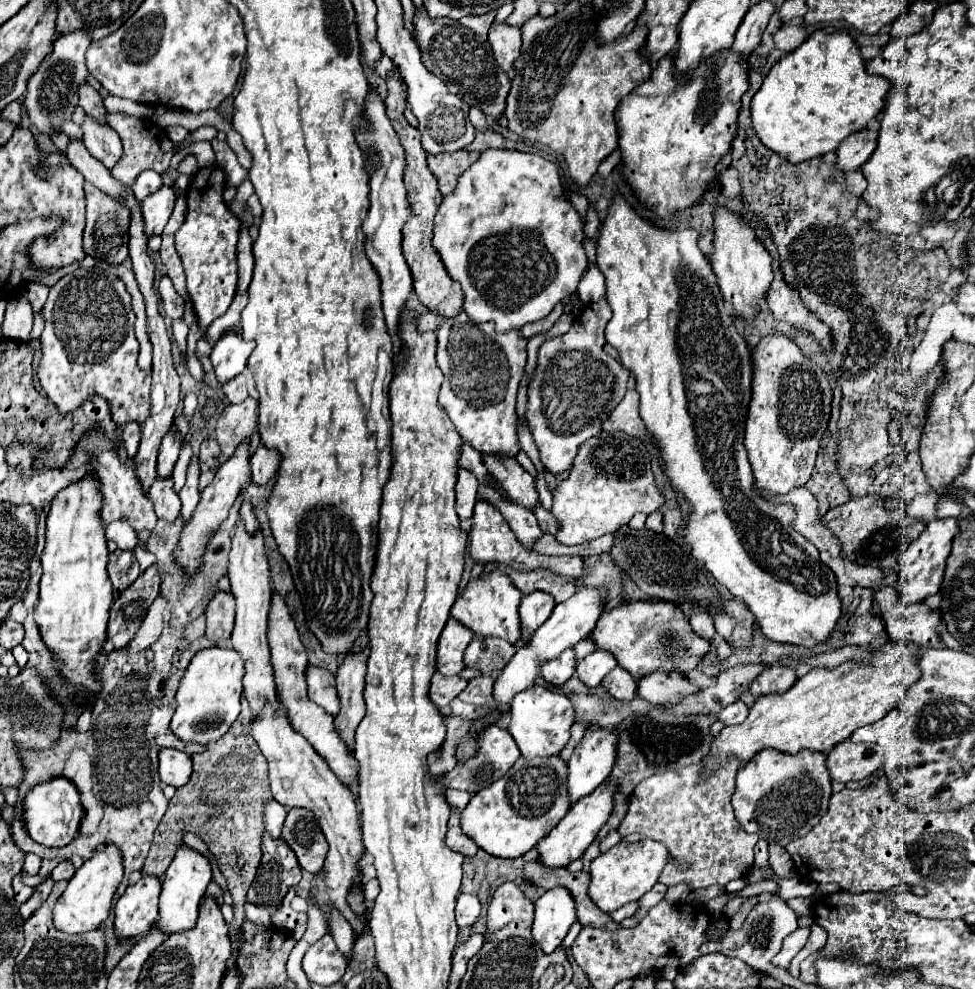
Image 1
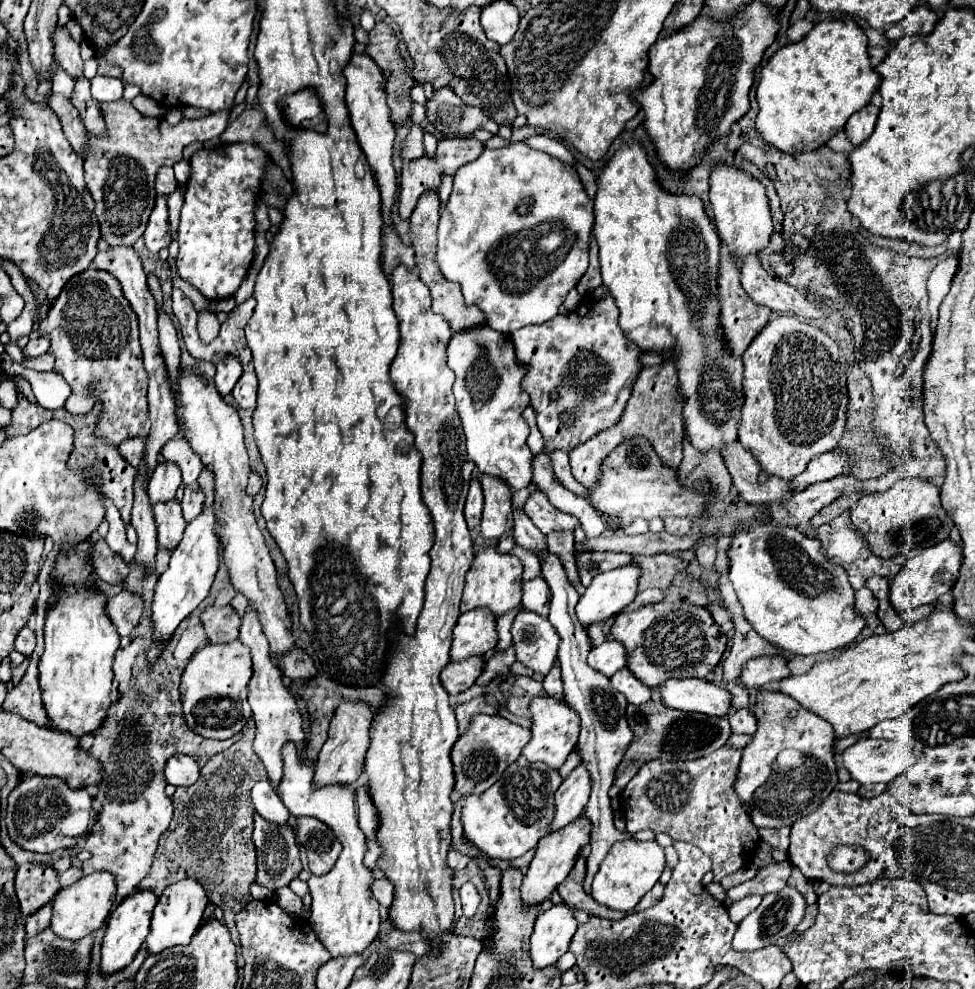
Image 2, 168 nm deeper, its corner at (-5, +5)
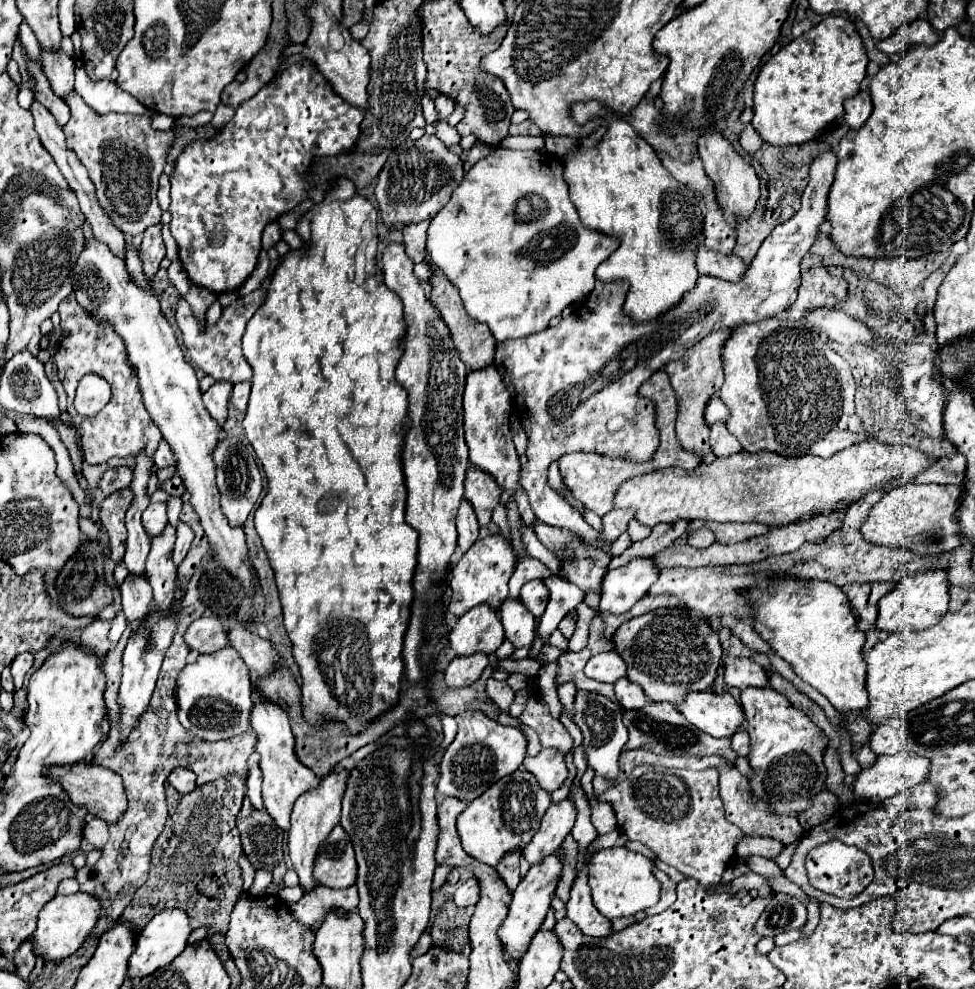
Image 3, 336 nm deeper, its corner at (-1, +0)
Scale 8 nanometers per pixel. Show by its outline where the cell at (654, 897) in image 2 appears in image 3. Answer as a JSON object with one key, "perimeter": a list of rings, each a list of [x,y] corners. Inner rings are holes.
{"perimeter":[[[653,867],[653,875],[655,875],[655,879],[661,883],[661,899],[659,899],[658,903],[653,907],[649,907],[645,910],[647,915],[655,915],[664,911],[675,901],[675,883],[661,871],[661,869],[657,869],[657,867]]]}

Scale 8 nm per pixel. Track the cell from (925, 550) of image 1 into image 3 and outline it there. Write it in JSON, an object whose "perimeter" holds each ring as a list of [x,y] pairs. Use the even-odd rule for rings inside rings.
{"perimeter":[[[945,571],[941,573],[919,573],[905,577],[895,589],[879,601],[879,615],[875,629],[895,633],[895,631],[923,631],[941,621],[949,609],[949,585],[945,581]]]}

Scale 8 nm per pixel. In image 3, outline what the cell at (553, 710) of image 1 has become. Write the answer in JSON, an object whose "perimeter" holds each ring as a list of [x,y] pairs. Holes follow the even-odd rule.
{"perimeter":[[[543,749],[535,757],[525,757],[523,767],[537,777],[539,785],[547,793],[553,793],[555,789],[559,789],[569,777],[565,757],[559,757],[559,753],[555,753],[555,749]]]}

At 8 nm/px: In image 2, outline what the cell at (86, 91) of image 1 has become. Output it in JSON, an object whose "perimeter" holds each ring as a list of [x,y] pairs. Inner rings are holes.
{"perimeter":[[[57,26],[53,44],[55,44],[55,60],[61,64],[61,68],[67,70],[71,78],[83,76],[83,60],[79,56],[79,44],[63,30],[63,26]]]}

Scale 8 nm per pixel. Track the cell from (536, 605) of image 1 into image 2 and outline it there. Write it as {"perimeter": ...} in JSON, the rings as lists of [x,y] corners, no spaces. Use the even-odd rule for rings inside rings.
{"perimeter":[[[533,578],[523,584],[523,608],[539,616],[549,616],[549,588],[543,578]]]}

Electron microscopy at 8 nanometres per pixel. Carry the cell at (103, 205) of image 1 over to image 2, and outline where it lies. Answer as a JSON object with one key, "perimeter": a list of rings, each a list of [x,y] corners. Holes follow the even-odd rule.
{"perimeter":[[[117,100],[117,102],[103,102],[99,104],[105,124],[107,124],[107,138],[95,138],[91,136],[89,144],[87,144],[87,156],[85,156],[85,182],[87,188],[95,200],[95,216],[99,220],[101,226],[101,238],[111,246],[133,246],[139,236],[143,236],[145,226],[147,226],[147,218],[151,214],[151,208],[155,204],[155,190],[153,190],[153,182],[155,182],[155,172],[161,166],[173,166],[175,162],[179,162],[183,156],[183,148],[191,142],[209,142],[211,138],[219,138],[223,134],[223,130],[227,128],[227,116],[229,110],[223,112],[213,112],[205,118],[199,120],[183,120],[177,126],[169,126],[165,118],[147,118],[141,112],[137,112],[133,108],[131,102],[125,100]]]}

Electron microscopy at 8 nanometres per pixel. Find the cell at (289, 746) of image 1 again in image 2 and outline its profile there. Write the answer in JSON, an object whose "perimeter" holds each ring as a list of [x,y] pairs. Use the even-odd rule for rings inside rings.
{"perimeter":[[[295,742],[283,744],[281,748],[283,778],[277,784],[277,792],[293,816],[319,818],[335,832],[337,840],[343,844],[343,852],[339,854],[335,866],[323,876],[311,876],[307,882],[313,898],[311,926],[315,928],[315,934],[319,936],[323,946],[333,956],[359,954],[363,952],[363,948],[367,948],[369,942],[377,938],[381,912],[379,912],[379,902],[371,894],[371,884],[375,882],[375,874],[371,872],[371,868],[363,864],[363,856],[367,852],[367,838],[359,828],[357,788],[349,784],[331,784],[331,786],[313,788],[315,762],[303,756],[305,748],[307,742],[303,744],[303,750],[299,750]]]}

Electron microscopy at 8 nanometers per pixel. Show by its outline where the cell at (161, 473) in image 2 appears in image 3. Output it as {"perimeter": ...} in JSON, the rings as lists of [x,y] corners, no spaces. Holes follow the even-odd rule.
{"perimeter":[[[151,503],[143,511],[143,527],[147,529],[149,537],[159,537],[163,533],[163,529],[167,527],[165,503]]]}

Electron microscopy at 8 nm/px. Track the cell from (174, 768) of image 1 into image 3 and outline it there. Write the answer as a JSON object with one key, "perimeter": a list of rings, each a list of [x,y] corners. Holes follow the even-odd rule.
{"perimeter":[[[177,767],[177,769],[171,771],[169,783],[171,783],[181,795],[191,793],[191,791],[197,787],[197,785],[195,785],[195,773],[189,771],[189,769],[183,769],[183,767]]]}

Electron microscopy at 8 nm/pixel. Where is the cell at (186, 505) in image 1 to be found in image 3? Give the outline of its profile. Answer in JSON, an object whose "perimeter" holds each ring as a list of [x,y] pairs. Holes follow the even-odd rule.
{"perimeter":[[[163,441],[163,443],[157,447],[157,451],[155,451],[155,455],[153,455],[153,461],[155,461],[157,467],[169,467],[169,465],[175,463],[175,457],[173,457],[173,451],[171,451],[169,443]]]}

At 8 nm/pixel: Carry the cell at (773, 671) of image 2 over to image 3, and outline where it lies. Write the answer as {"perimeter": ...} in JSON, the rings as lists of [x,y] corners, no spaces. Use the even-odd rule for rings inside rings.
{"perimeter":[[[729,659],[725,663],[725,683],[739,689],[745,687],[741,691],[741,707],[747,717],[745,731],[751,737],[749,765],[755,771],[755,777],[749,783],[753,787],[753,797],[769,803],[777,815],[795,815],[805,811],[811,805],[811,799],[825,789],[825,733],[803,711],[793,707],[785,695],[767,687],[765,669],[753,659]]]}

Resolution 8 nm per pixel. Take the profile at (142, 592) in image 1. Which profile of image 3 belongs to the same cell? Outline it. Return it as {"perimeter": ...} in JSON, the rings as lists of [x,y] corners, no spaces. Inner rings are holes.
{"perimeter":[[[93,621],[91,625],[87,625],[81,633],[81,639],[79,639],[79,645],[85,653],[91,653],[91,655],[97,655],[97,657],[105,657],[107,651],[109,651],[109,623],[107,621]]]}

